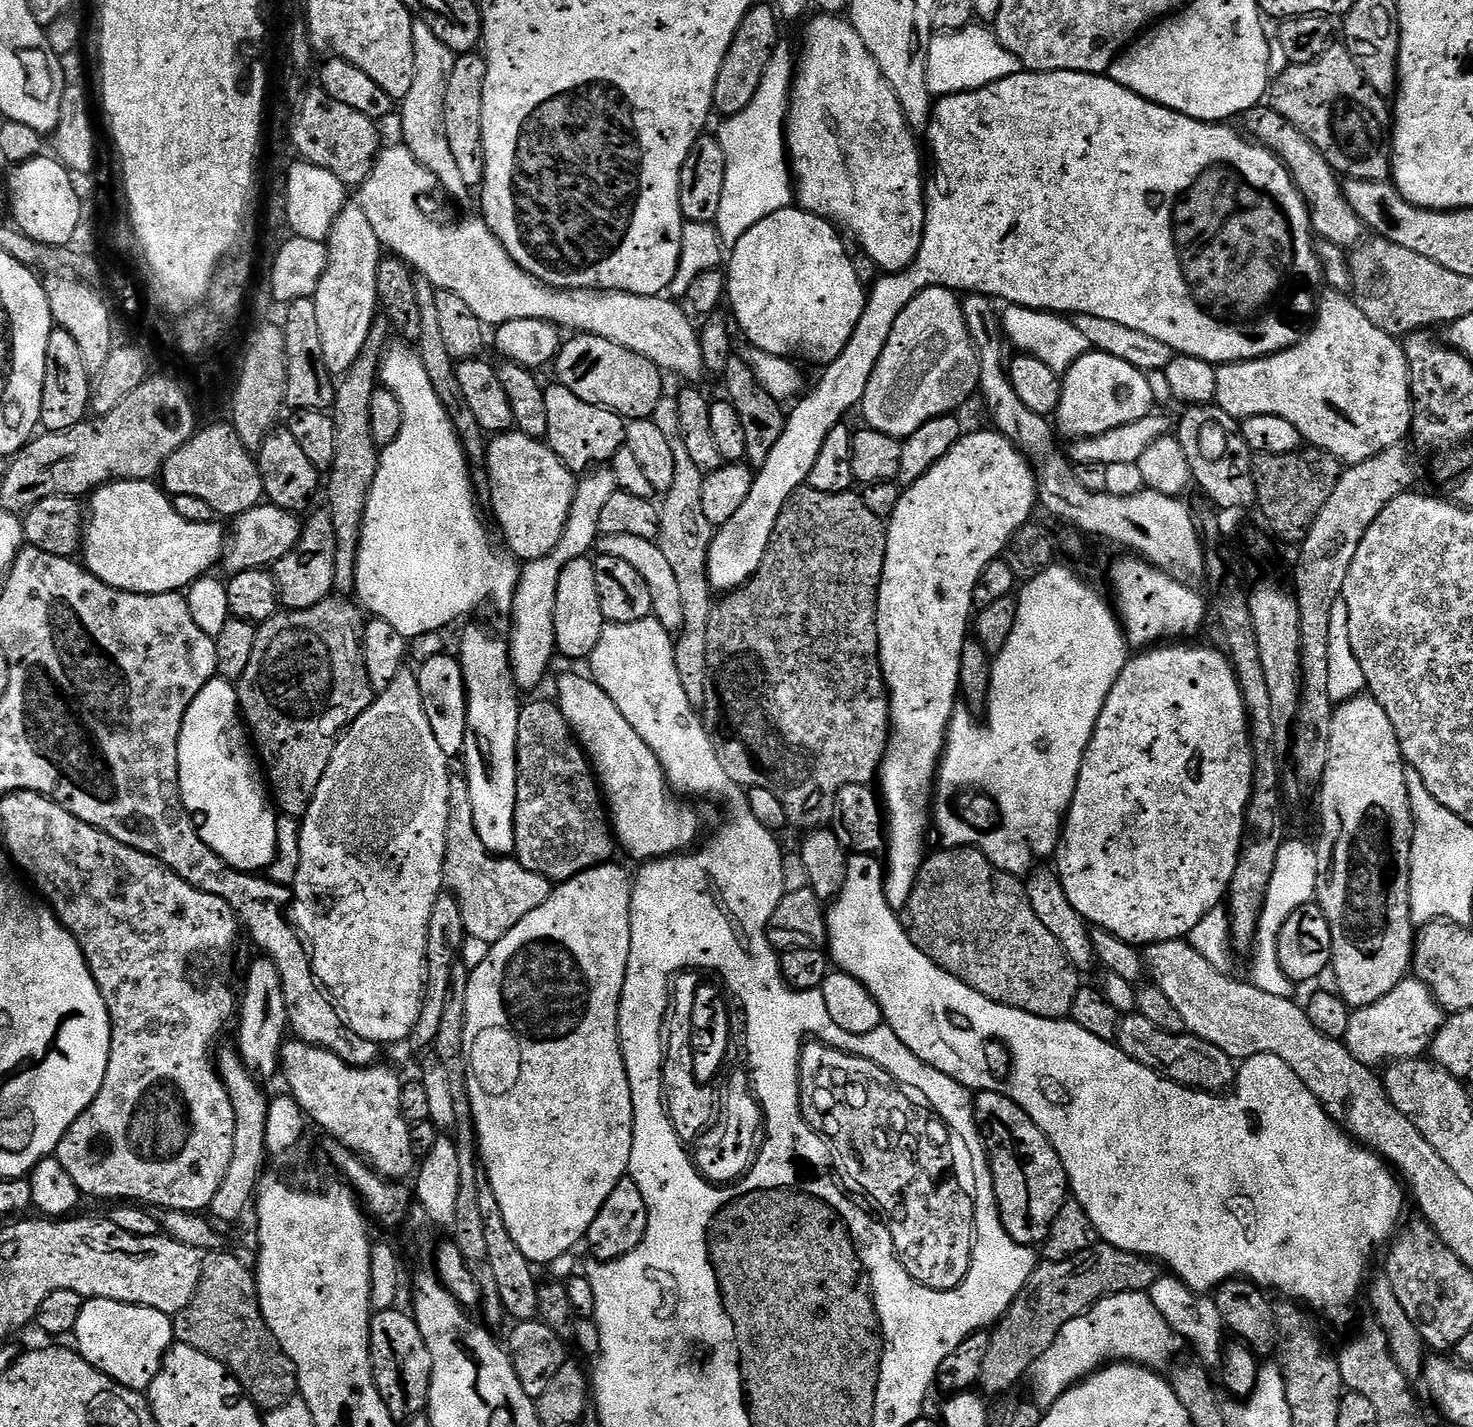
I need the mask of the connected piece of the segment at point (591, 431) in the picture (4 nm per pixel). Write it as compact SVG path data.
M552 382L552 385L549 383L545 387L544 397L546 398L546 422L548 423L546 443L554 450L554 454L558 454L558 458L562 458L564 465L573 474L584 474L589 470L596 470L607 465L614 458L614 454L618 454L618 450L625 447L626 421L617 412L611 412L602 406L590 406L590 402L582 402L578 394L570 394L570 390L563 388L559 382Z

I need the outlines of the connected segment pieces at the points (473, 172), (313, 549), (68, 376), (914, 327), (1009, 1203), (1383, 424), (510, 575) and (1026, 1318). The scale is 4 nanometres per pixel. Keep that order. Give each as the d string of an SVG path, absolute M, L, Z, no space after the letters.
M476 52L457 55L454 70L450 70L450 82L446 82L444 121L446 138L450 142L452 157L456 159L458 171L470 190L476 190L484 183L486 154L482 146L482 94L486 86L487 60Z
M320 510L303 525L300 541L285 556L275 561L274 575L280 591L280 603L288 610L306 610L310 606L318 606L318 602L333 595L334 556L336 539L334 538L334 522L326 510Z
M53 327L46 350L46 378L42 386L39 427L44 432L65 432L85 423L90 412L92 386L93 381L88 375L86 366L82 366L82 357L78 355L78 346L74 338L70 338L66 330Z
M928 286L912 299L902 314L898 314L898 322L894 322L894 330L890 330L886 350L882 350L882 358L878 358L878 366L874 366L874 374L870 374L870 383L866 386L863 423L903 441L905 436L914 434L914 430L926 426L926 422L955 413L955 408L962 407L979 387L980 363L966 326L961 297L950 288Z
M977 1092L974 1099L976 1123L980 1125L980 1136L984 1140L985 1150L988 1151L988 1165L994 1178L994 1194L998 1198L1002 1226L1006 1226L1006 1234L1010 1234L1014 1242L1029 1246L1043 1245L1050 1234L1050 1226L1054 1226L1054 1218L1058 1218L1058 1210L1062 1210L1064 1201L1070 1196L1068 1175L1062 1166L1062 1158L1058 1158L1046 1134L1038 1130L1034 1118L1030 1118L1030 1114L1026 1114L1026 1110L1018 1106L1018 1102L993 1092Z
M1325 291L1319 297L1314 323L1303 340L1293 348L1284 348L1273 356L1222 364L1216 369L1218 390L1214 401L1237 422L1254 414L1278 414L1298 426L1301 441L1329 452L1337 460L1351 466L1382 454L1390 446L1401 443L1412 431L1412 387L1408 377L1408 359L1403 343L1397 337L1378 330L1357 306L1351 295Z
M400 346L404 348L389 347L385 351L380 362L379 383L392 391L394 398L398 398L398 403L402 405L402 430L398 438L390 446L386 446L380 452L380 465L374 478L374 486L370 490L370 498L366 502L366 514L364 515L364 525L360 535L360 549L356 559L356 586L354 596L362 605L365 613L373 617L390 622L398 634L402 634L405 640L415 642L419 636L428 636L431 632L440 632L447 624L455 622L459 616L468 616L475 608L480 608L489 600L498 611L504 614L511 613L514 594L518 586L521 565L503 547L495 548L492 545L492 536L488 533L488 528L484 525L484 520L480 517L480 512L476 509L477 493L474 491L472 483L472 469L468 467L468 455L464 452L462 442L442 406L438 402L438 394L434 394L434 386L430 383L430 377L426 374L426 366L422 362L419 351L412 346Z
M1097 1242L1069 1260L1037 1263L1028 1285L1020 1292L1000 1321L991 1329L990 1350L982 1365L979 1387L989 1397L1008 1392L1035 1368L1038 1358L1050 1350L1058 1330L1074 1318L1089 1312L1099 1300L1123 1292L1147 1292L1162 1274L1157 1261L1135 1256L1126 1250Z

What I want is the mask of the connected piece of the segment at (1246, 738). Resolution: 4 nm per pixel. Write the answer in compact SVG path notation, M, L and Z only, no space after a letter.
M1164 642L1149 647L1133 655L1122 674L1118 674L1118 682L1114 682L1114 690L1110 690L1106 706L1102 706L1102 714L1098 714L1090 746L1086 746L1074 798L1068 807L1060 842L1054 853L1054 871L1066 890L1066 898L1070 898L1070 906L1074 906L1074 910L1078 910L1078 914L1082 914L1082 918L1092 928L1101 928L1119 940L1137 946L1185 939L1192 933L1194 926L1198 926L1198 922L1210 914L1210 910L1225 903L1246 835L1245 816L1251 800L1255 758L1252 756L1248 714L1242 690L1239 689L1231 661L1221 649L1219 652L1216 648L1203 648L1200 644L1192 643L1196 642Z

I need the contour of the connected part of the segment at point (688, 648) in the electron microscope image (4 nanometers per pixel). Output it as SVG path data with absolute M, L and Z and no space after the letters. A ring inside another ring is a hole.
M665 394L658 402L658 410L650 418L666 434L666 442L674 453L674 486L663 497L664 504L660 509L660 539L658 541L662 554L670 562L670 567L678 577L678 586L682 593L682 626L675 637L676 665L678 678L682 678L682 690L686 690L686 698L696 709L703 709L705 700L710 695L710 677L706 662L706 626L712 613L714 589L708 581L708 551L712 545L714 525L706 522L706 514L702 514L702 486L705 473L694 466L690 454L686 450L686 442L682 442L682 425L678 419L678 402L676 396Z

